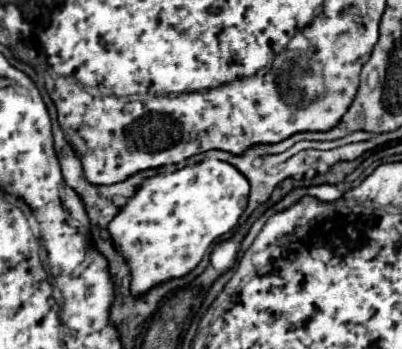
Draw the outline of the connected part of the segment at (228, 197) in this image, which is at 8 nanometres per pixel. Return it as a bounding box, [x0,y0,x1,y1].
[108,159,248,297]

